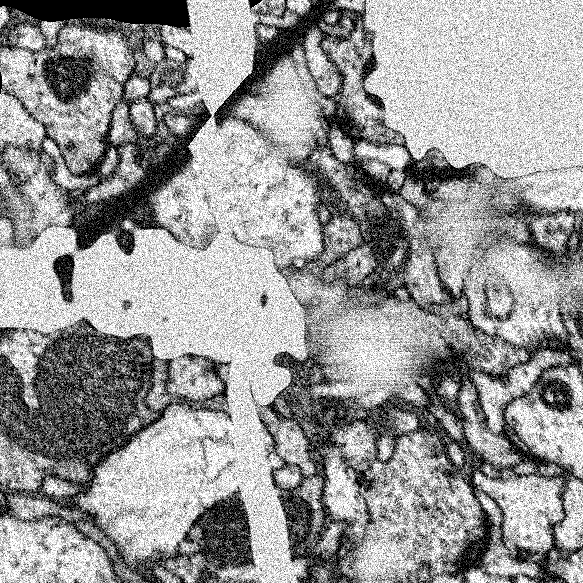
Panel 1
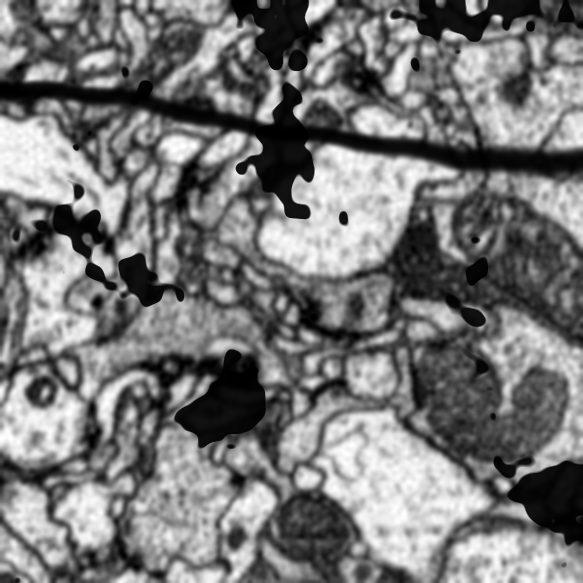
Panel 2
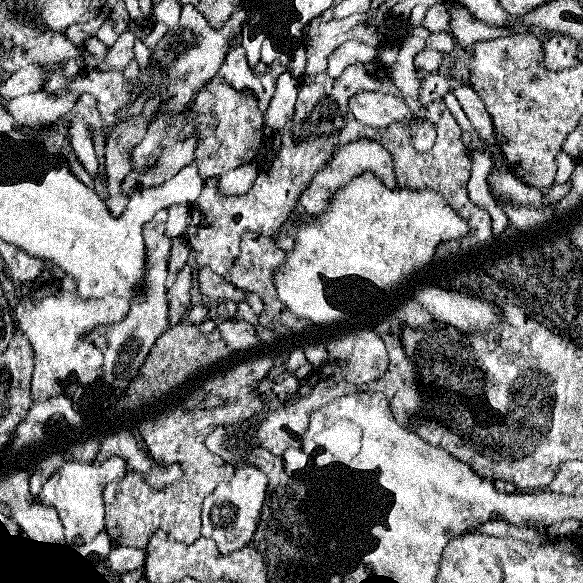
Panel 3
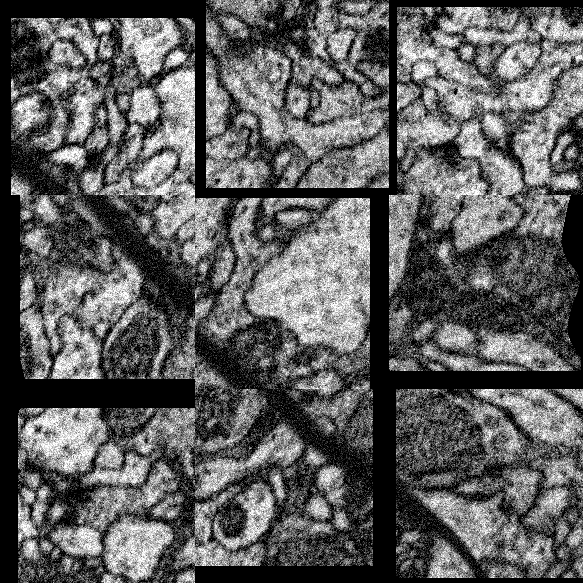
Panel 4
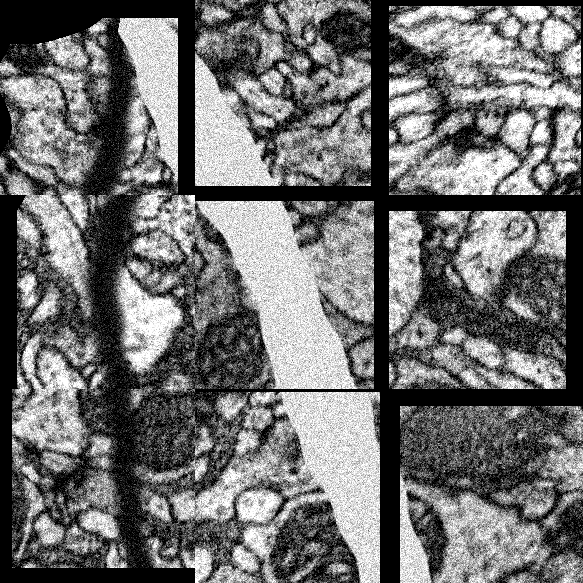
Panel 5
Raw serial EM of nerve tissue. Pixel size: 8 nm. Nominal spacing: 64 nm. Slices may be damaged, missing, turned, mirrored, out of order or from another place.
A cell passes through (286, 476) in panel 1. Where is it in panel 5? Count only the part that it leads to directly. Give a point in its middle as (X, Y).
(260, 506)

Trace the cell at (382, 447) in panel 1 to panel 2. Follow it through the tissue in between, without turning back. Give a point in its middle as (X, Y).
(218, 455)

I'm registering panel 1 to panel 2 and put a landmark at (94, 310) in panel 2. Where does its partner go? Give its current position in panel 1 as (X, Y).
(492, 316)

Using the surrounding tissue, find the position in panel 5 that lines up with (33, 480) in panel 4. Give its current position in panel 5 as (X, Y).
(33, 463)

